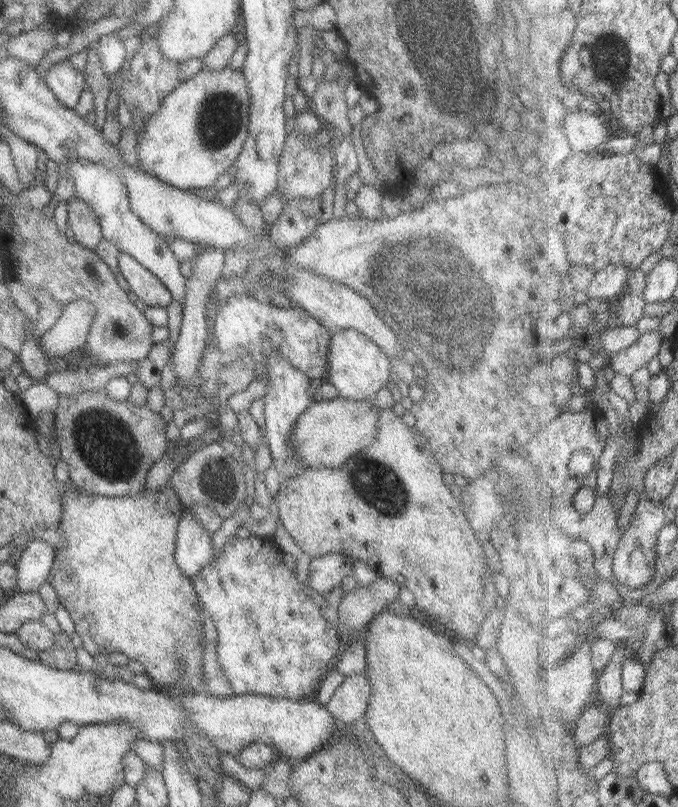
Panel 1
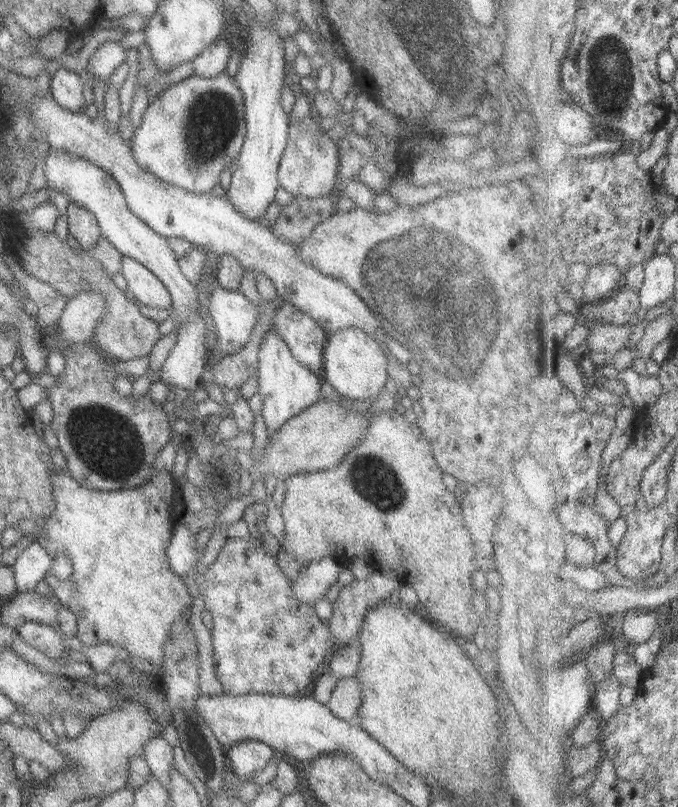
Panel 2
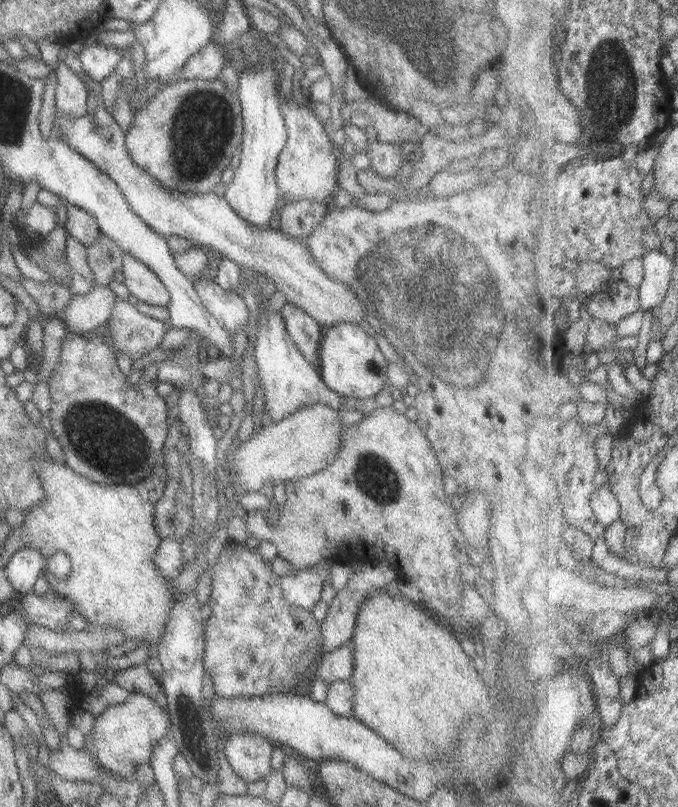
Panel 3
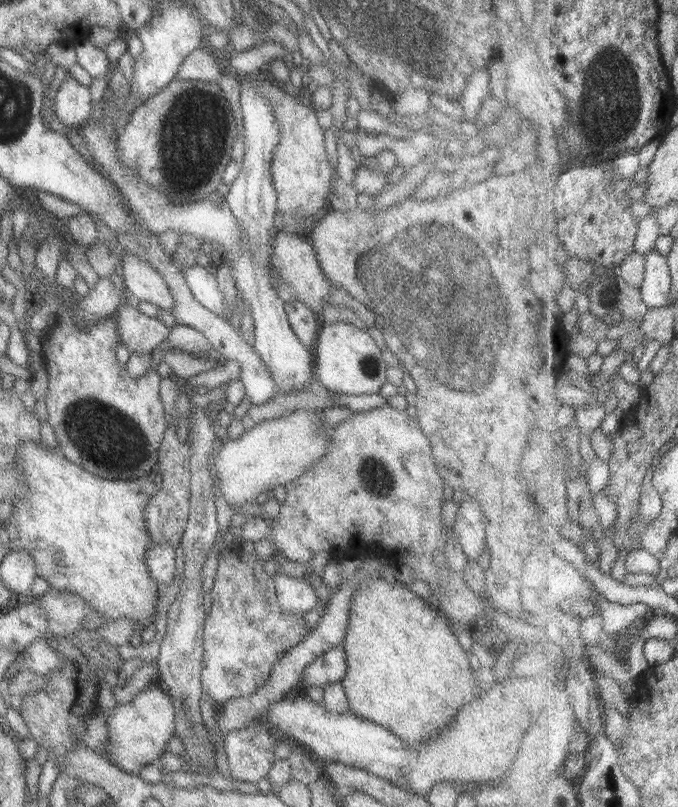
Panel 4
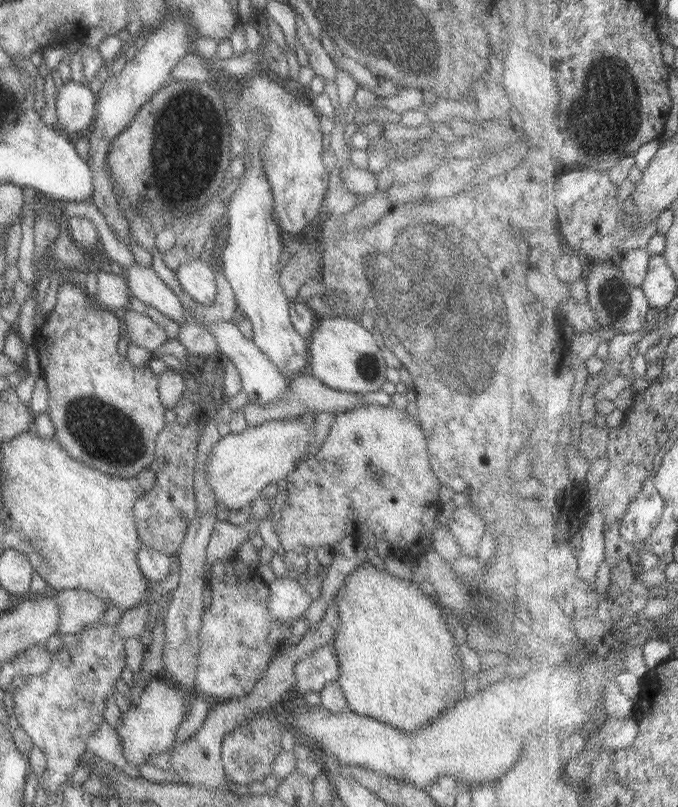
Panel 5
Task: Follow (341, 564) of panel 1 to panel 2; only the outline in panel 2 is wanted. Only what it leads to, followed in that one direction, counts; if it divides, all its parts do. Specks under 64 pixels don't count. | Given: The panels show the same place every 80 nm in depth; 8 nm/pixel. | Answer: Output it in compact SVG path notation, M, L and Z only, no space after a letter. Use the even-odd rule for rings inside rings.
M332 555L308 562L294 578L291 577L291 592L296 599L312 605L324 597L331 584L337 582L342 569Z

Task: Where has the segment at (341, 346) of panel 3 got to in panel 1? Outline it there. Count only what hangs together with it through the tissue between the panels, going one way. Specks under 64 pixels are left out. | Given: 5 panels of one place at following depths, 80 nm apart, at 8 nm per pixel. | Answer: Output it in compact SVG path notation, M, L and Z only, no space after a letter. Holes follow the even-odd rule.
M342 329L332 334L327 350L327 376L339 398L347 400L370 400L385 387L389 378L390 364L385 354L363 334L352 329Z

